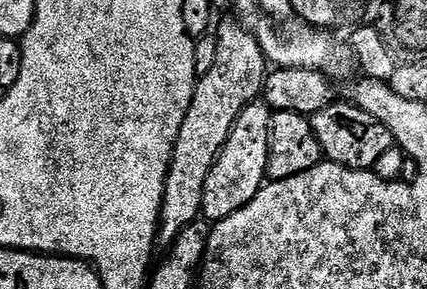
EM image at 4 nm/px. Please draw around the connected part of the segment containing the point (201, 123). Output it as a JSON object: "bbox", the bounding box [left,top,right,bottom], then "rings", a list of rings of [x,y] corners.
{"bbox":[158,22,268,248],"rings":[[[220,22],[216,26],[218,40],[216,60],[213,62],[211,70],[199,77],[198,82],[194,85],[192,104],[188,104],[188,116],[184,116],[184,124],[180,124],[180,136],[176,136],[176,144],[170,157],[170,167],[162,201],[162,215],[158,217],[158,242],[161,245],[164,244],[163,247],[166,248],[174,245],[174,241],[177,240],[184,228],[199,221],[204,200],[204,184],[208,180],[208,172],[212,172],[212,164],[216,164],[240,112],[250,103],[259,101],[266,84],[268,63],[253,29],[249,25],[241,26],[238,22]]]}

